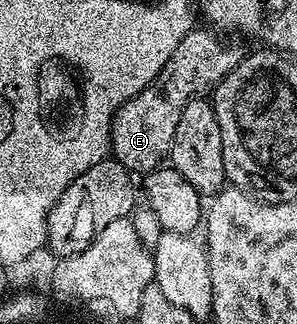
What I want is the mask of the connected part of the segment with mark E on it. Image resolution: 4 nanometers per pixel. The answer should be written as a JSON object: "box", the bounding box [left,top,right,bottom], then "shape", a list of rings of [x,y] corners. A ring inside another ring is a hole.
{"box":[111,27,244,174],"shape":[[[202,27],[192,28],[181,42],[177,42],[177,50],[169,54],[169,62],[165,62],[157,78],[135,95],[135,104],[124,104],[114,117],[111,125],[113,156],[133,174],[153,172],[164,163],[171,150],[173,134],[177,134],[177,122],[181,122],[181,110],[185,110],[191,100],[206,97],[243,61],[244,49],[218,40],[223,38]]]}

